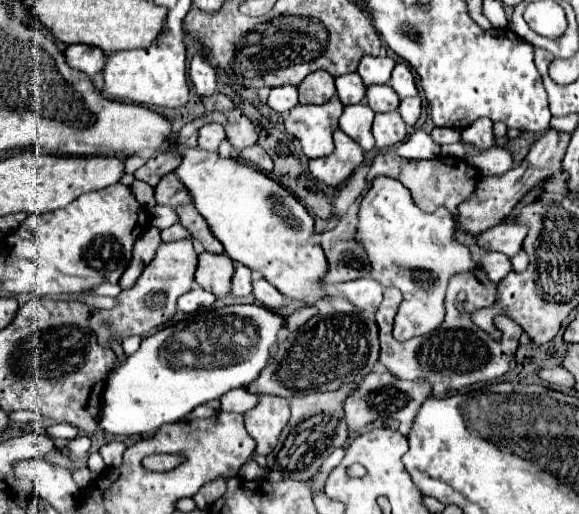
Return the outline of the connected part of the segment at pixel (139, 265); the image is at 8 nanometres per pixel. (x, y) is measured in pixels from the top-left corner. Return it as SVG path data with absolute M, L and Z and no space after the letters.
M149 227L135 243L135 251L133 251L133 259L127 267L127 271L123 273L123 279L119 281L119 285L123 289L129 289L135 285L135 281L139 279L141 271L145 269L145 265L155 257L157 247L161 245L161 237L159 237L159 229L157 227Z

